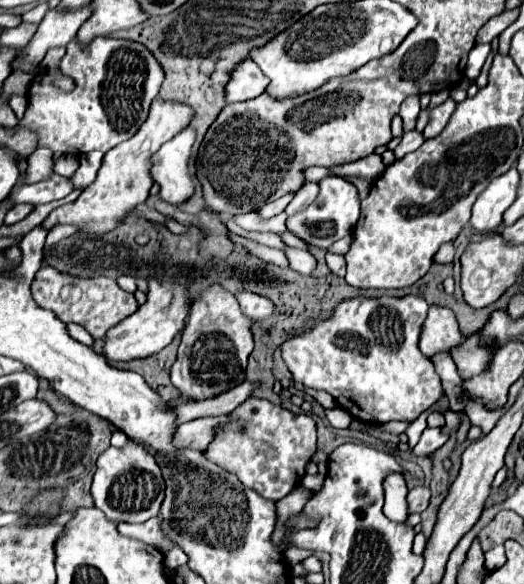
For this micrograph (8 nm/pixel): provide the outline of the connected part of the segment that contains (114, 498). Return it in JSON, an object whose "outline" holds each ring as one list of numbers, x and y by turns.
{"outline":[[126,445,124,449,110,447,106,449,96,463,92,497,94,505,106,513,114,523,144,523,160,513,164,501,164,479,156,459,138,445]]}

